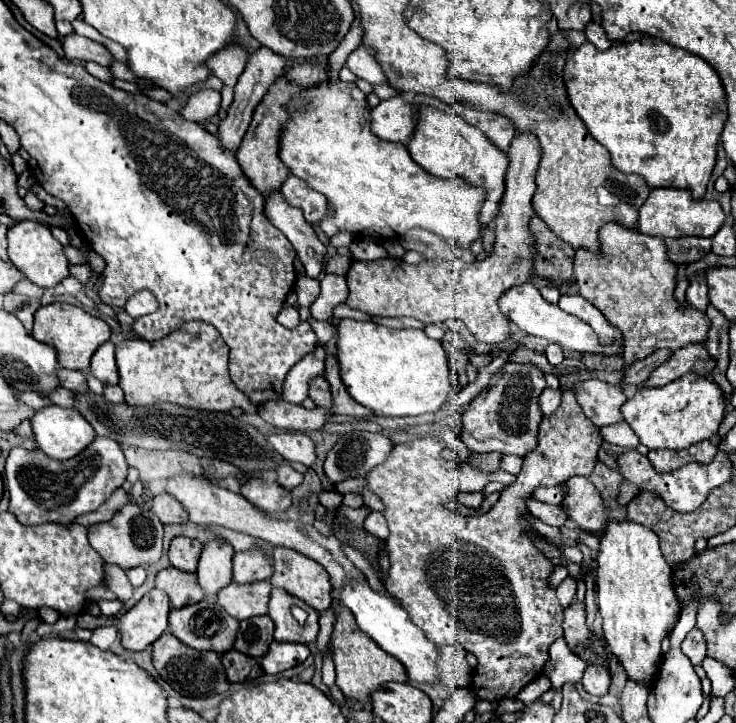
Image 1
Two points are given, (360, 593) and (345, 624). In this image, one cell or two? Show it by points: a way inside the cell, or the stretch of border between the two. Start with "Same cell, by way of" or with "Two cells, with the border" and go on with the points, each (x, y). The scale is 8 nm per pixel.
Two cells, with the border (336, 597), (343, 606), (346, 606), (353, 613), (358, 627), (375, 640), (385, 652), (397, 658), (403, 664), (406, 676)

